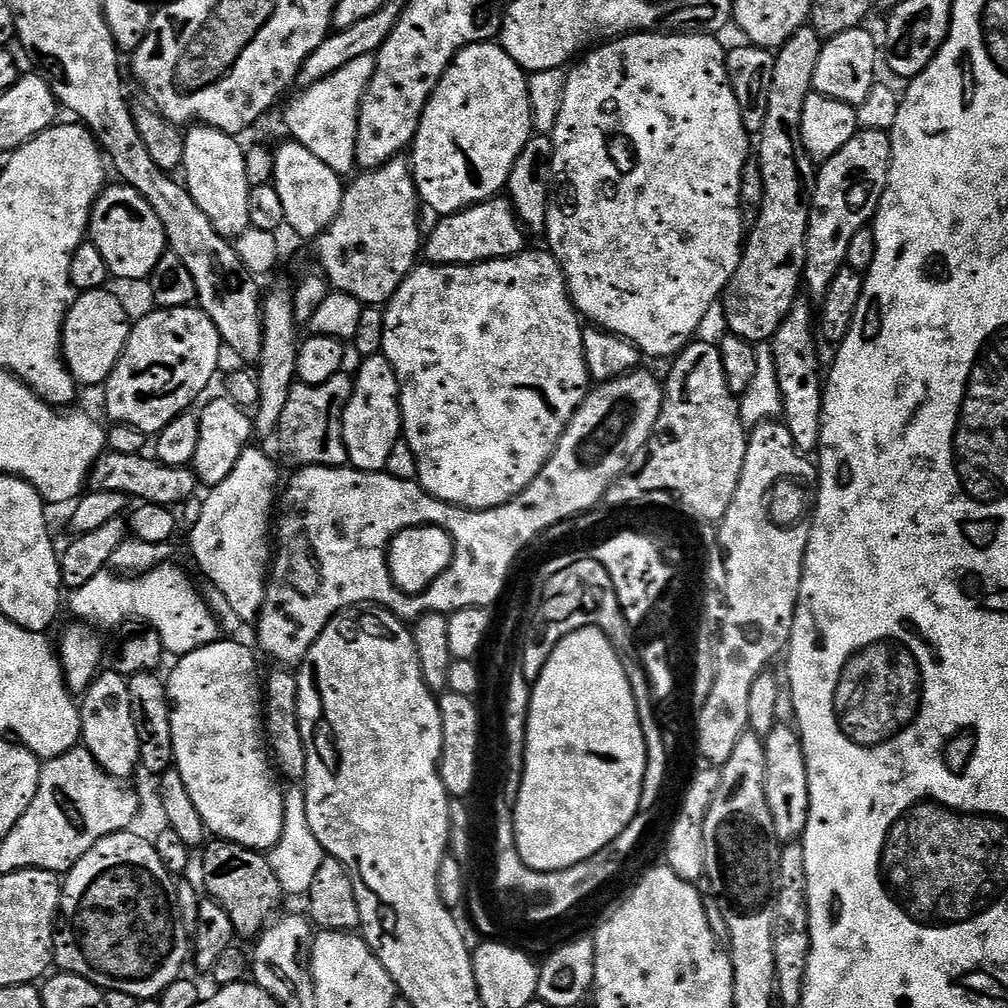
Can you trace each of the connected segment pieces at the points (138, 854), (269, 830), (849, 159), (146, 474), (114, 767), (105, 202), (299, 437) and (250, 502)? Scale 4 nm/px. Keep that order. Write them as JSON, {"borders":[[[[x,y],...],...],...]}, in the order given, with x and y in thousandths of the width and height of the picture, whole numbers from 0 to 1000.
{"borders":[[[[127,823],[114,825],[101,831],[81,850],[71,862],[65,866],[62,873],[60,887],[60,903],[58,906],[58,924],[56,926],[56,939],[54,941],[54,956],[59,963],[77,966],[98,980],[112,984],[121,982],[121,986],[133,986],[136,992],[153,992],[165,983],[173,973],[180,971],[183,955],[188,952],[188,925],[183,922],[181,902],[177,896],[177,877],[170,865],[162,858],[161,851],[155,845],[154,836],[142,834]]],[[[234,633],[213,635],[208,641],[178,652],[174,656],[175,664],[165,671],[165,678],[167,696],[171,700],[169,724],[173,732],[173,762],[181,768],[181,776],[185,776],[192,800],[196,808],[200,808],[203,822],[211,830],[239,837],[242,841],[253,841],[262,847],[280,831],[284,786],[274,775],[275,767],[264,741],[260,667],[258,671],[255,648],[251,647]]],[[[856,129],[850,130],[850,133],[839,141],[839,145],[835,149],[831,149],[831,153],[827,153],[827,157],[823,157],[819,162],[813,164],[812,170],[809,172],[809,187],[806,190],[805,210],[803,212],[802,222],[802,239],[799,240],[799,252],[801,254],[801,262],[798,266],[797,281],[802,282],[802,290],[810,296],[815,296],[823,288],[823,284],[827,280],[827,276],[833,271],[835,263],[838,261],[840,256],[840,249],[843,245],[843,240],[847,237],[847,232],[855,228],[856,226],[862,225],[866,221],[869,210],[873,206],[873,197],[875,192],[879,188],[881,184],[881,170],[885,164],[885,139],[884,134],[877,129]]],[[[107,446],[88,468],[86,483],[93,488],[120,488],[128,494],[136,492],[136,497],[145,500],[176,502],[185,499],[193,490],[196,477],[189,463],[165,462],[147,450],[134,452]]],[[[103,665],[87,680],[86,687],[81,690],[79,729],[82,741],[95,753],[97,760],[105,764],[107,770],[120,776],[134,771],[135,764],[139,761],[139,737],[129,696],[129,681],[124,672]]],[[[119,181],[116,184],[116,187],[104,186],[95,197],[87,221],[87,234],[89,240],[97,244],[101,256],[105,256],[105,264],[114,277],[116,274],[119,278],[146,279],[163,251],[168,249],[167,237],[149,200],[126,183]]],[[[339,368],[327,375],[327,379],[291,381],[276,426],[278,448],[291,460],[291,465],[340,464],[345,460],[341,438],[341,408],[349,394],[350,380],[350,374],[344,368]]],[[[247,442],[224,477],[209,483],[209,489],[205,492],[196,516],[188,528],[188,544],[197,563],[208,575],[206,577],[228,597],[240,617],[253,616],[263,597],[266,572],[272,555],[270,525],[274,500],[272,486],[275,480],[276,466],[271,456],[264,449],[254,445],[254,442]]]]}

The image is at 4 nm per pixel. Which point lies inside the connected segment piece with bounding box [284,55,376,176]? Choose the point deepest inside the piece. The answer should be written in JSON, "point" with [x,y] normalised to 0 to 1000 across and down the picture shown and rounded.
{"point":[321,117]}

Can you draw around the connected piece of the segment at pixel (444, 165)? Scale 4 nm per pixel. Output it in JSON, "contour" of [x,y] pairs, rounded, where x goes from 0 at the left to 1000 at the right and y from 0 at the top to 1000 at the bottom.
{"contour":[[[495,43],[462,46],[448,59],[447,65],[440,70],[435,85],[429,90],[413,130],[413,138],[407,144],[409,176],[420,205],[439,216],[495,195],[503,188],[514,153],[518,153],[529,134],[528,102],[520,68],[510,62],[510,58],[506,58],[506,54],[502,54]]]}

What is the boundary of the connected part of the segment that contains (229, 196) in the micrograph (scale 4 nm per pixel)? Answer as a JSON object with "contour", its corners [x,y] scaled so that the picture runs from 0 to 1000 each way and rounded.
{"contour":[[[190,125],[183,131],[184,155],[181,164],[182,182],[187,188],[188,196],[196,200],[196,205],[200,207],[200,212],[208,216],[208,224],[216,228],[223,238],[233,239],[250,226],[248,220],[248,192],[250,187],[247,186],[244,177],[244,147],[238,144],[239,141],[235,136],[224,133],[215,127],[205,125]]]}

